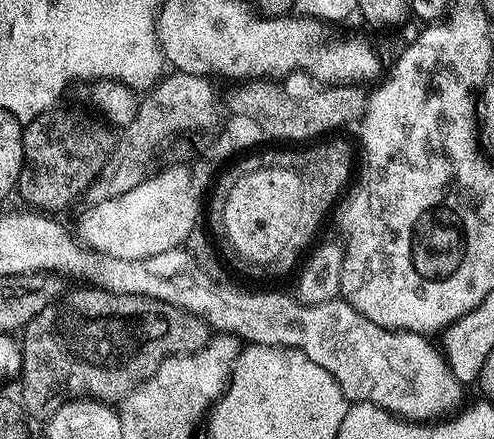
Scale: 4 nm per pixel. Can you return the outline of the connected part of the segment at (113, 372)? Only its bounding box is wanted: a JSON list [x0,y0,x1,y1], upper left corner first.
[21,286,213,417]

